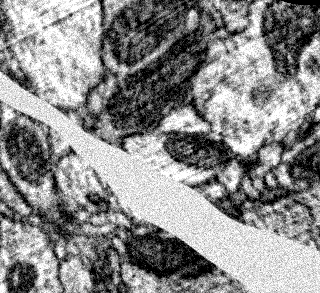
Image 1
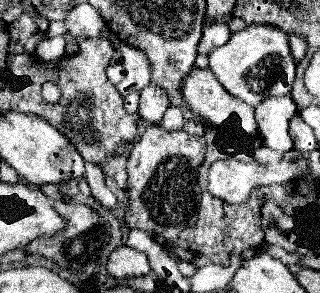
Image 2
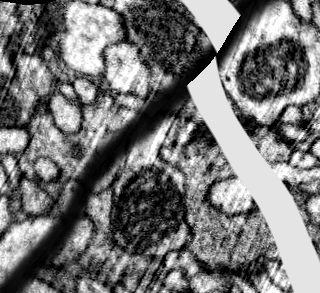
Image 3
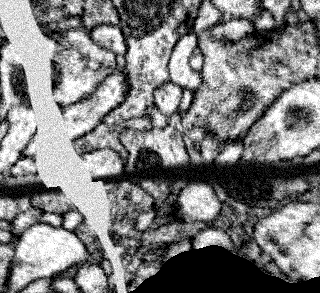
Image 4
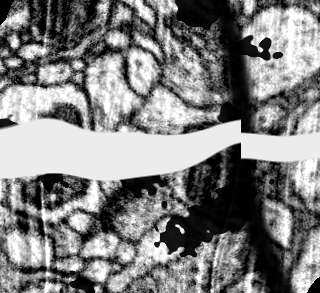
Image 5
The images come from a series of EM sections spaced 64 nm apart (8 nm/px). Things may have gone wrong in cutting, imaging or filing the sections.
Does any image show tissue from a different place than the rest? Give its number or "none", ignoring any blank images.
1

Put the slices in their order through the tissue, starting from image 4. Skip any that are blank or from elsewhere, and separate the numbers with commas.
4, 2, 5, 3

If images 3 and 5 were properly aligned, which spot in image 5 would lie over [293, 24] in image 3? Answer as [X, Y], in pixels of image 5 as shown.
[11, 183]

